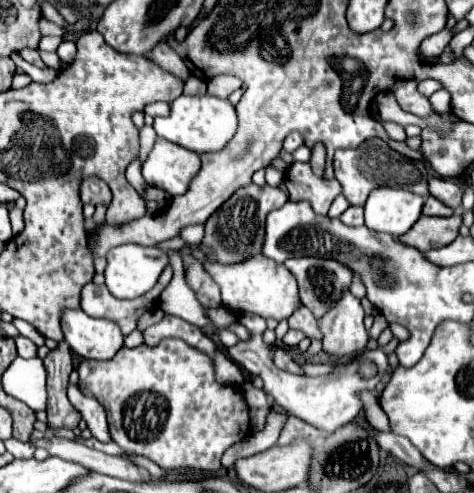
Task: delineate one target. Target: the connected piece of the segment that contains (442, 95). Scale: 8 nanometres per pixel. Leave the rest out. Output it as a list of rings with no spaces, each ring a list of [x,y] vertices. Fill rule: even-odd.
[[[440,89],[440,90],[434,92],[429,97],[429,100],[430,100],[430,103],[432,104],[432,107],[437,112],[445,113],[445,112],[449,112],[451,110],[450,94],[444,89]]]

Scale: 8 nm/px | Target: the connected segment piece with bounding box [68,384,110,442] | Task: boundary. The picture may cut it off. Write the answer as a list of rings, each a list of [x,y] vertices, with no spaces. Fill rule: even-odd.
[[[68,384],[68,400],[70,404],[82,414],[82,420],[88,424],[92,436],[100,442],[110,442],[110,434],[108,434],[108,424],[106,424],[106,412],[100,406],[100,402],[96,398],[88,398],[84,396],[78,386]]]

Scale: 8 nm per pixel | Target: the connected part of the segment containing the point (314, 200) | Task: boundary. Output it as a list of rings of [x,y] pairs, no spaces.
[[[294,162],[284,178],[290,200],[306,200],[316,212],[328,212],[334,198],[340,194],[340,184],[336,180],[318,178],[308,162]]]

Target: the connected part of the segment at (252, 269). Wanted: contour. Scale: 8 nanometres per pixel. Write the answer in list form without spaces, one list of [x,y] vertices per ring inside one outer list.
[[[252,256],[238,264],[204,264],[204,270],[222,290],[222,306],[232,312],[252,312],[262,318],[288,318],[298,306],[298,286],[290,270],[264,256]]]

